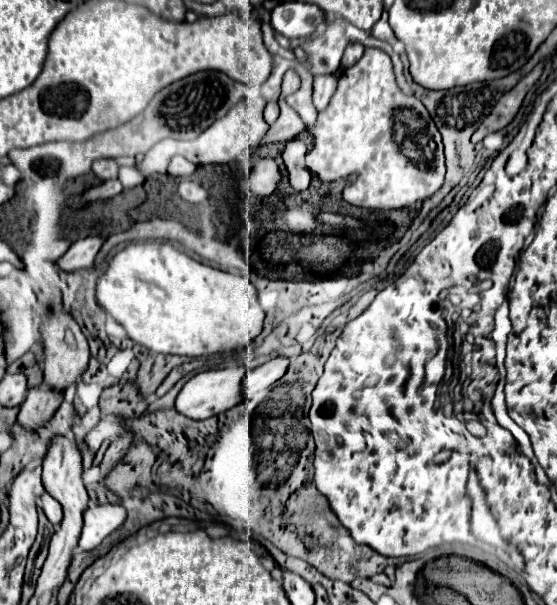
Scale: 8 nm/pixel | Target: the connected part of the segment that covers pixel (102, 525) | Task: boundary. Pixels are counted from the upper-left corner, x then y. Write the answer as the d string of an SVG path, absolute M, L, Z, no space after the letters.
M90 504L90 508L84 512L84 528L80 534L78 548L94 550L106 536L110 536L118 526L122 526L124 520L126 510L120 504Z

